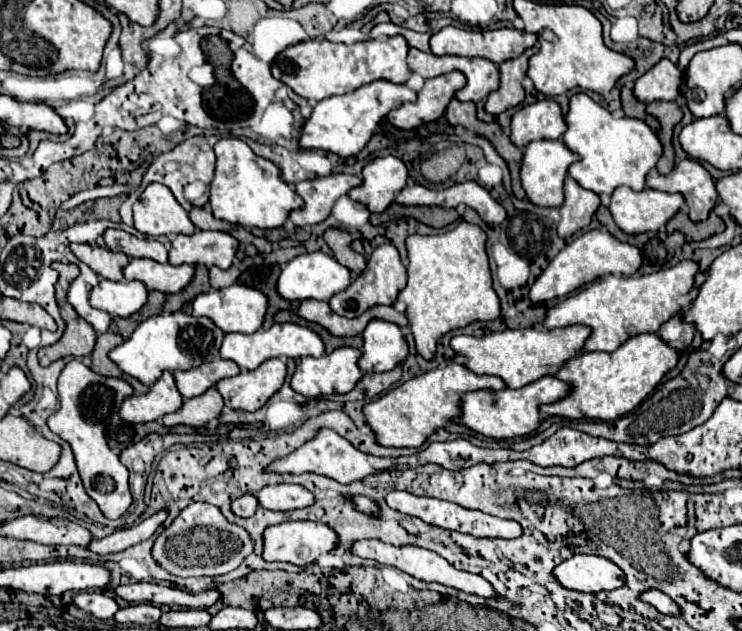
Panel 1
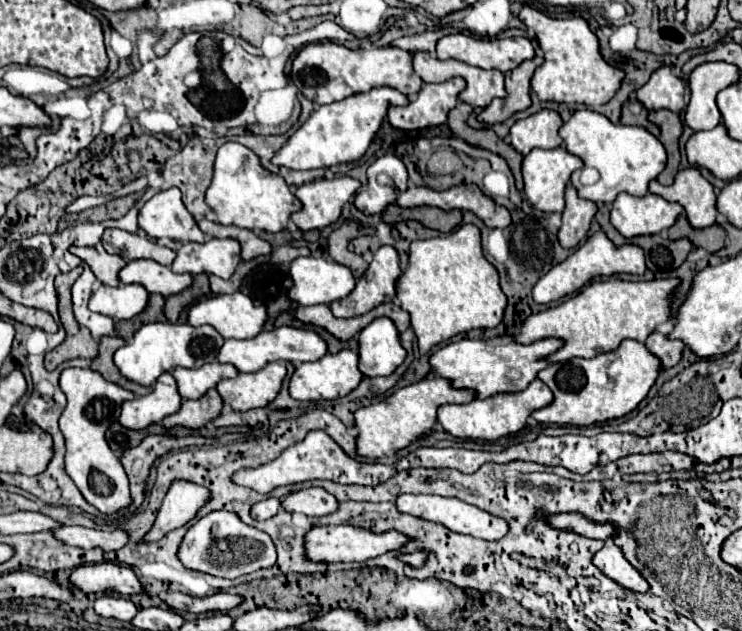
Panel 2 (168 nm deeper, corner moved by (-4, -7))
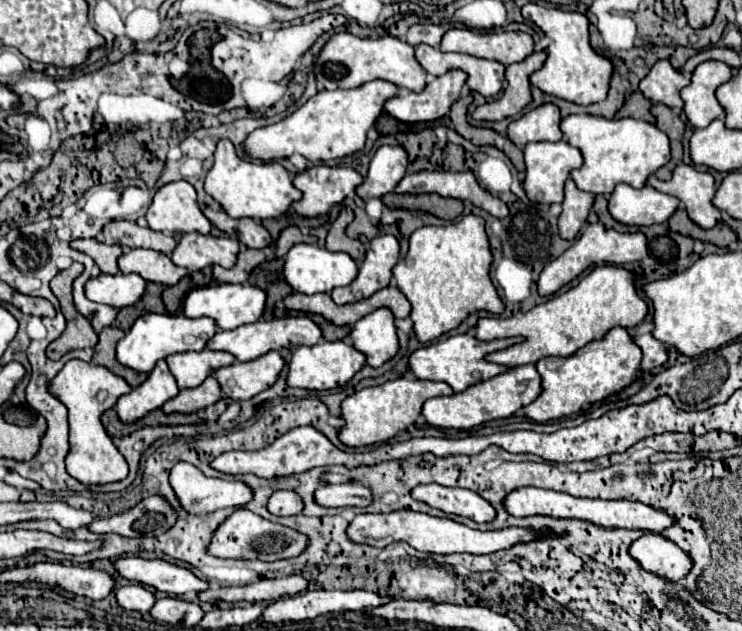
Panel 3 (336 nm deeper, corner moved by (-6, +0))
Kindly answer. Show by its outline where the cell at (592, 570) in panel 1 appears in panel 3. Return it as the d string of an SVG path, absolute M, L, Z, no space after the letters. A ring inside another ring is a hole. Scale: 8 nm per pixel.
M649 533L649 535L643 535L639 537L637 541L631 543L629 547L629 555L649 573L655 573L657 577L661 579L667 579L667 581L679 581L687 575L687 571L691 569L691 559L687 553L683 553L675 543L663 539L659 533Z

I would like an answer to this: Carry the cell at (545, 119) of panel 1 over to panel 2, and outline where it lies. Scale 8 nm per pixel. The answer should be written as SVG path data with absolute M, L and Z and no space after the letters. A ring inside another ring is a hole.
M541 110L529 118L517 120L511 126L511 146L519 154L529 154L533 148L559 148L561 146L561 128L563 120L555 110Z

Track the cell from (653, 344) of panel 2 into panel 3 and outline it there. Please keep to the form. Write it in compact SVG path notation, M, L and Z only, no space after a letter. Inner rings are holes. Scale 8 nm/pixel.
M645 333L645 335L637 337L635 343L643 351L643 361L641 361L641 369L643 371L651 371L653 367L659 367L659 365L665 365L667 363L669 347L663 345L661 341L657 341L651 333Z

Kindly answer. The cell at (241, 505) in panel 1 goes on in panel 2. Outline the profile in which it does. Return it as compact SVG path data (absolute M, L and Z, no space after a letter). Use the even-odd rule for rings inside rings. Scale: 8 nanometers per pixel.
M267 498L263 502L257 502L251 508L251 516L255 520L269 520L279 512L279 508L281 508L281 500L279 498Z

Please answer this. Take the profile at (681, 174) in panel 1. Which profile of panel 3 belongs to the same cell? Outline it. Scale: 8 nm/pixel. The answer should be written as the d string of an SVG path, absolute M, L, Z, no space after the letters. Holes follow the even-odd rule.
M679 163L669 181L659 181L655 175L647 181L661 193L673 195L685 203L691 221L703 229L711 229L719 223L721 211L711 203L715 195L715 181L711 173L701 173L691 165Z

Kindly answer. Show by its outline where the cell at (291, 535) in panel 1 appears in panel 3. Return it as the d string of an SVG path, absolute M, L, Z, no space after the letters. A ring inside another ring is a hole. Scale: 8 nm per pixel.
M393 511L385 515L355 515L355 519L347 527L347 537L353 543L359 545L371 545L371 547L387 547L395 541L405 541L417 551L429 551L429 553L475 553L475 555L487 555L499 549L513 547L515 543L531 541L537 533L533 529L519 529L509 527L501 531L475 531L461 523L455 523L451 519L439 519L425 513L413 513L413 511Z

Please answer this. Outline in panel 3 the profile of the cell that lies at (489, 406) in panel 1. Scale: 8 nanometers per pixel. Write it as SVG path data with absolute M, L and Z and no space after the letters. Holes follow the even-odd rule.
M521 365L513 367L507 373L501 373L493 379L481 381L479 385L473 385L471 389L465 389L463 393L455 393L451 397L433 397L425 401L423 405L423 417L433 427L445 427L445 429L473 429L481 423L495 421L495 419L507 419L515 415L525 405L533 403L541 395L541 375L535 369L535 365Z

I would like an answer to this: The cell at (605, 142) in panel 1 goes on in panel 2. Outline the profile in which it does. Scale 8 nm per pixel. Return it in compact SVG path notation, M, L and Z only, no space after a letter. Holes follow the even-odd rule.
M577 110L569 122L565 122L559 130L559 136L565 142L565 148L583 160L585 168L595 168L599 172L599 180L591 186L581 184L581 170L575 170L571 176L577 194L591 202L613 202L619 192L627 192L631 196L645 196L647 184L657 178L667 164L667 154L663 144L641 126L623 126L613 124L599 112L593 110Z

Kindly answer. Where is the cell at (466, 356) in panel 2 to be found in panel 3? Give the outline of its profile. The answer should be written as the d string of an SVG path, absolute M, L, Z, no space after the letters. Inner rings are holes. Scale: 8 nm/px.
M453 335L453 337L447 337L439 343L429 343L421 349L417 349L411 357L409 357L409 369L415 373L417 379L429 379L429 381L443 381L447 385L453 387L455 393L461 393L465 391L467 387L471 385L477 385L481 381L487 381L495 375L501 375L505 371L509 371L511 367L507 365L497 365L497 363L491 363L485 359L487 353L493 353L493 351L501 351L501 349L507 349L515 343L521 343L525 341L523 337L509 337L509 339L495 339L495 341L479 341L475 339L473 335Z

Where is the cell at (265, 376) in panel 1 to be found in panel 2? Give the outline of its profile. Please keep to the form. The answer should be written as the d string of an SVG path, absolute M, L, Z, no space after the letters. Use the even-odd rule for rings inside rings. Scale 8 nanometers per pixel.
M269 362L265 368L243 374L239 372L231 380L221 380L217 390L225 404L235 412L245 412L251 408L267 406L279 392L285 378L285 366L281 362Z

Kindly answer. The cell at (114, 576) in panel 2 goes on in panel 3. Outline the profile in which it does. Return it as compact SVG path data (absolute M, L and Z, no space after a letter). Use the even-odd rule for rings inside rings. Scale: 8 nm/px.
M119 557L113 563L119 577L137 581L141 585L165 591L169 595L197 593L209 587L209 583L197 579L189 569L161 561L161 559L141 559L141 557Z

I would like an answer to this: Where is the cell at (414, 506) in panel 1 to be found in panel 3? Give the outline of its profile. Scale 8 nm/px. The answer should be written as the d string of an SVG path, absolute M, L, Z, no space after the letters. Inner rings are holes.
M429 483L429 485L413 487L411 497L415 501L427 503L429 507L441 509L443 513L453 513L453 515L473 519L475 523L489 523L495 519L493 505L469 489L443 487L437 483Z

